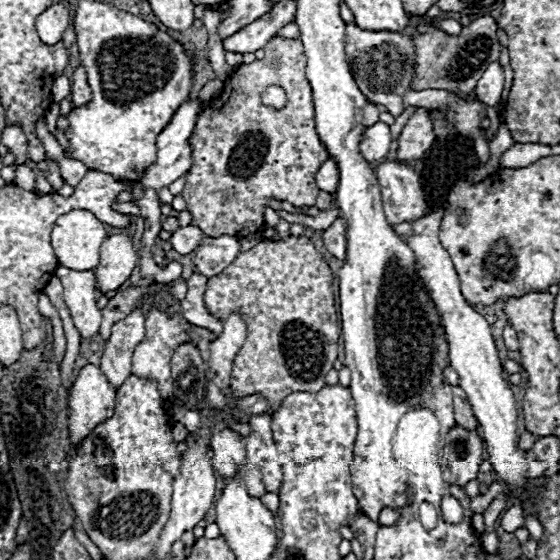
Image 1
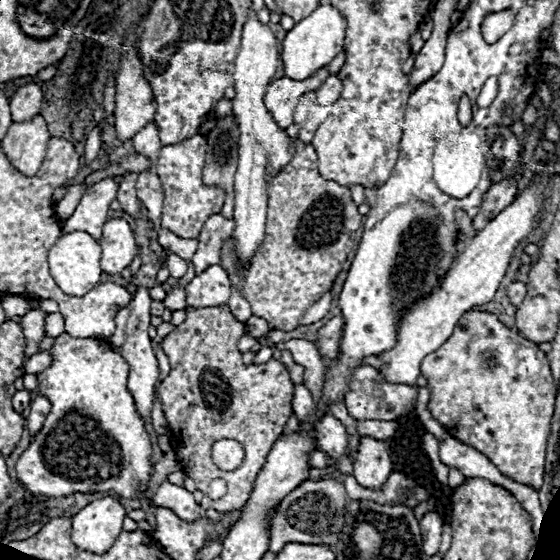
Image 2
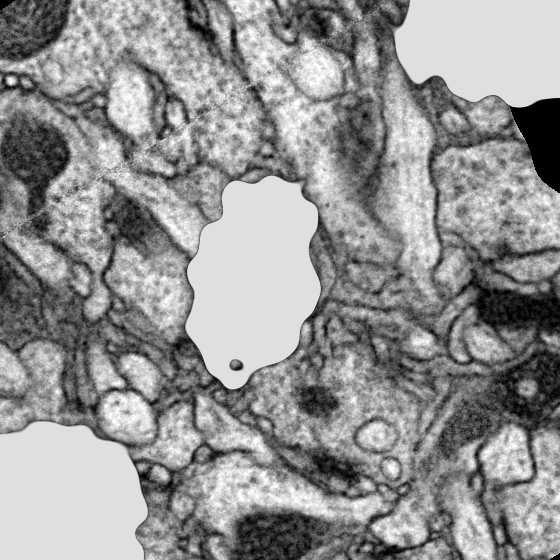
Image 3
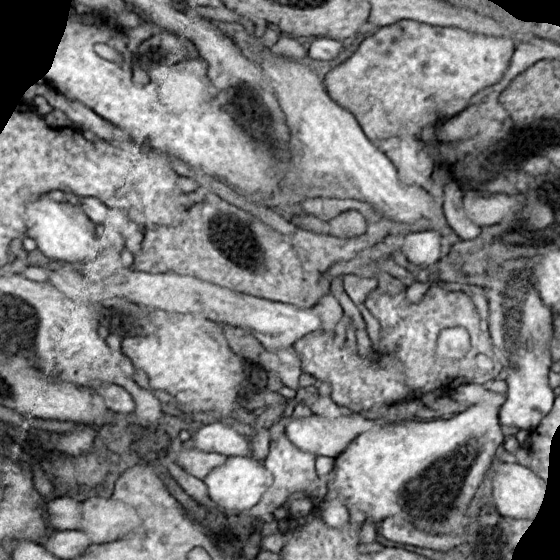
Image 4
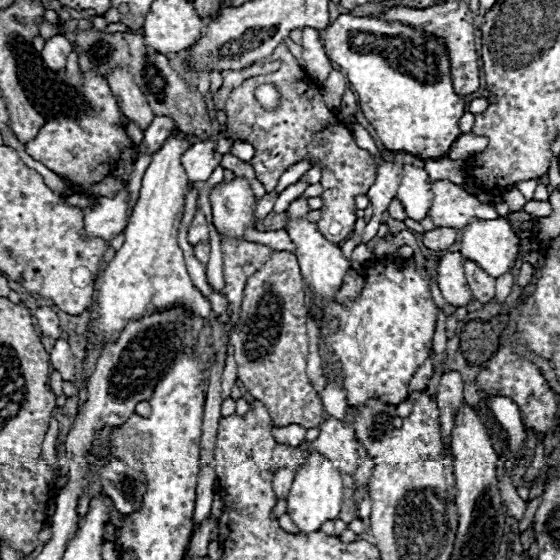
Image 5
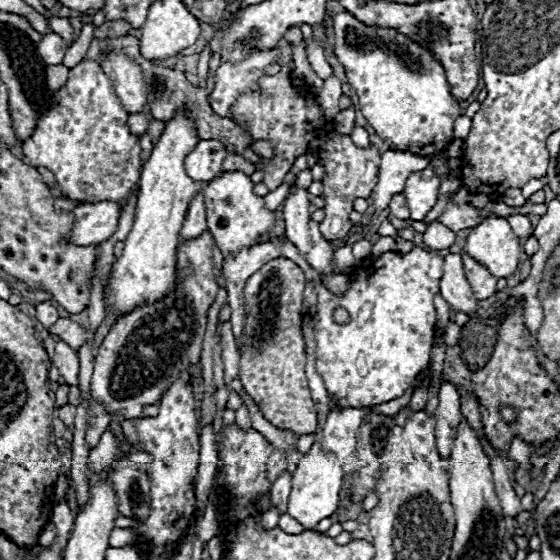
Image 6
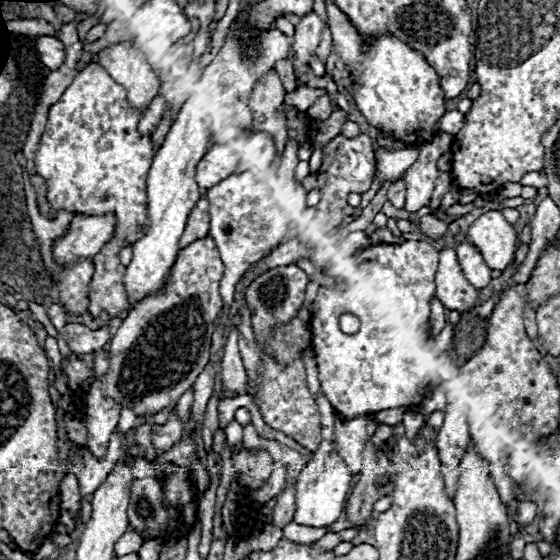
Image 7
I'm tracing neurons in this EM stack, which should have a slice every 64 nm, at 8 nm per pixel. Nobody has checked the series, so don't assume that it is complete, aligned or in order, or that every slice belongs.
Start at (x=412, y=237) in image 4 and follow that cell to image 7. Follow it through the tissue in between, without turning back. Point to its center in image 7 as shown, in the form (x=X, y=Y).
(x=218, y=164)

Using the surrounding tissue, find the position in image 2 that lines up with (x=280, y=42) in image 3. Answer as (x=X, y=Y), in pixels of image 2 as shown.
(x=455, y=118)

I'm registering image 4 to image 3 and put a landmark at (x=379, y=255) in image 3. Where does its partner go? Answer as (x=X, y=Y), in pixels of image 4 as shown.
(x=344, y=201)

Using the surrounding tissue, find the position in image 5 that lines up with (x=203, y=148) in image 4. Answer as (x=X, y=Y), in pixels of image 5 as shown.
(x=186, y=401)

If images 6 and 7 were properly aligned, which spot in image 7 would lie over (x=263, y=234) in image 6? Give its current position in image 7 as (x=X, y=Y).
(x=269, y=240)

